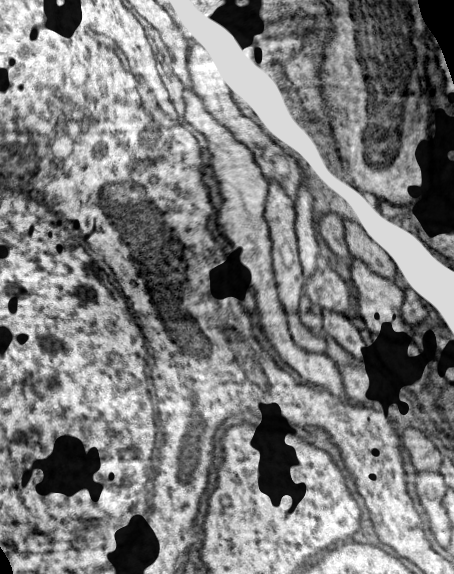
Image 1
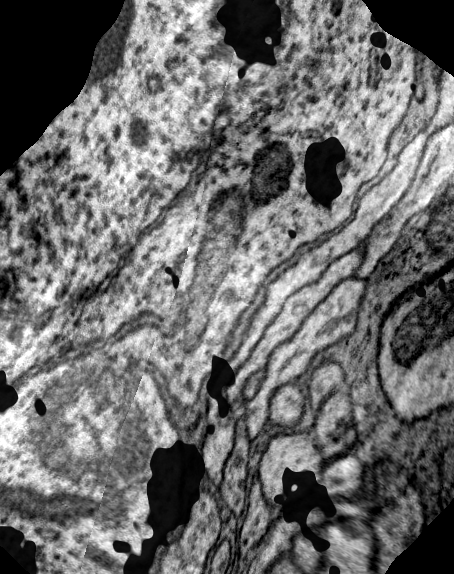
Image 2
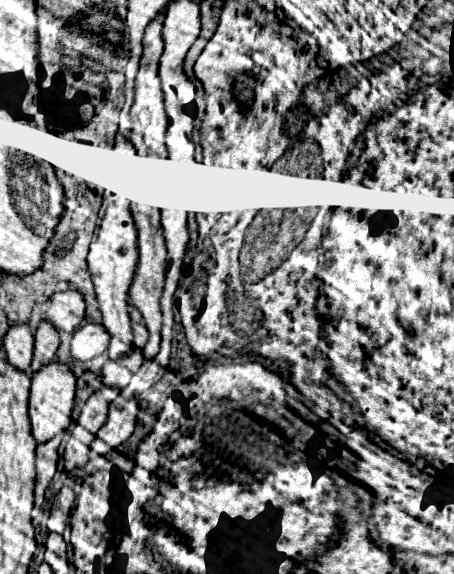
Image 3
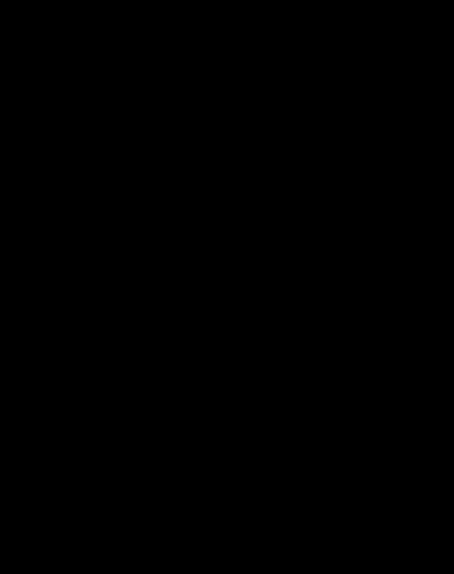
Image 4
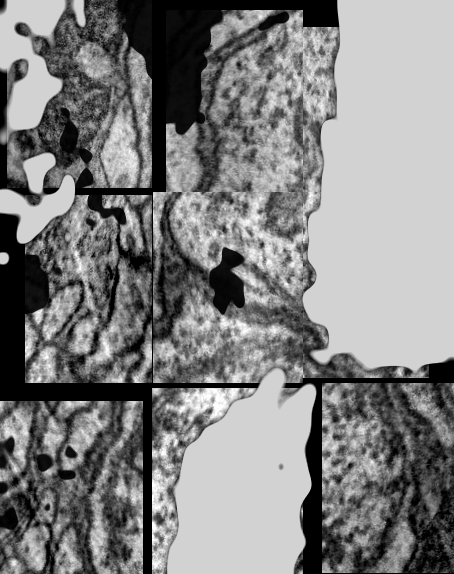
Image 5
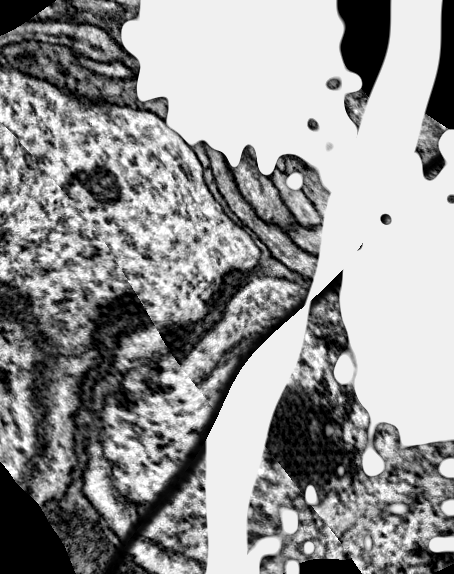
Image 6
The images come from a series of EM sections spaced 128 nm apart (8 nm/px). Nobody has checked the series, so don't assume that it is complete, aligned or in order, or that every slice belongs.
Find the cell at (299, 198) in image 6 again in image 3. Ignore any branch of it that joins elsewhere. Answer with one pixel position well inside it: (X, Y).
(116, 373)

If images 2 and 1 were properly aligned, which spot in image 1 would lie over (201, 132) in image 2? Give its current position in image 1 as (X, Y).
(69, 262)

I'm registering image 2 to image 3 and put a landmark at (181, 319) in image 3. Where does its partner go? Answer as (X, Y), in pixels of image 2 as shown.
(237, 347)

